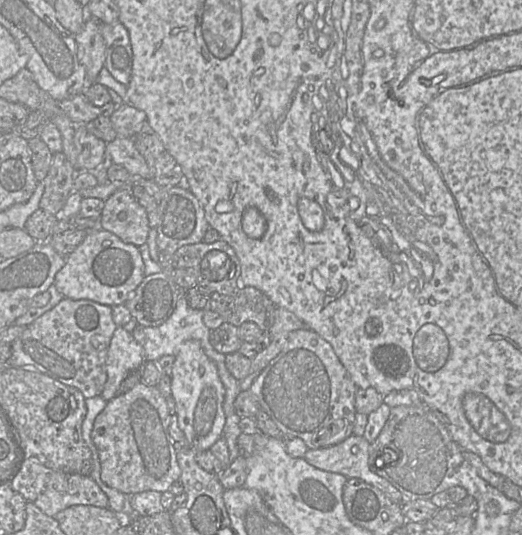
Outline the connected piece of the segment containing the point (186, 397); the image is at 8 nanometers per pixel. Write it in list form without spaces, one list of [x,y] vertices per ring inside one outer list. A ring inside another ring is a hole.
[[[187,340],[179,346],[174,356],[171,374],[171,396],[176,405],[178,425],[189,447],[195,452],[210,450],[223,435],[225,425],[225,388],[215,363],[204,353],[200,342]]]

